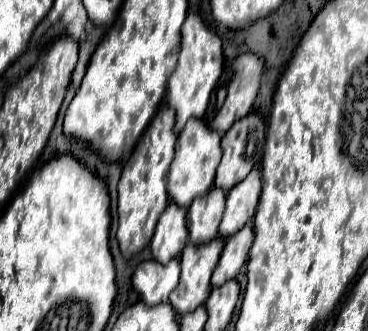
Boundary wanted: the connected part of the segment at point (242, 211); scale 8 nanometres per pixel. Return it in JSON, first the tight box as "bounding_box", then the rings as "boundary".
{"bounding_box":[219,166,261,238],"boundary":[[[253,166],[249,176],[237,186],[233,186],[227,194],[223,220],[219,224],[219,236],[227,238],[235,234],[239,226],[245,226],[255,216],[259,194],[261,194],[261,170]]]}

